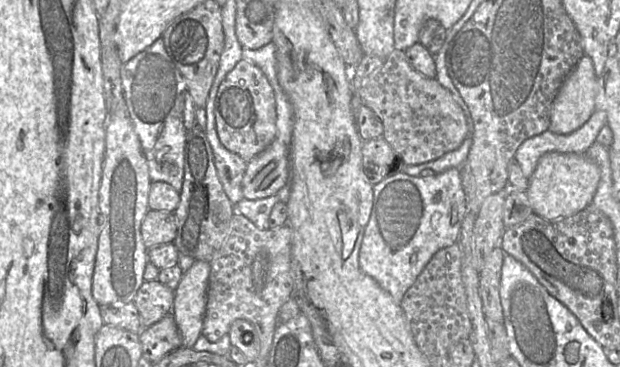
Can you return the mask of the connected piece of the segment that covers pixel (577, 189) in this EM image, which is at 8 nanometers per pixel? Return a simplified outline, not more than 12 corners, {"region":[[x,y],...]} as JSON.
{"region":[[548,152],[526,192],[557,220],[591,204],[600,178],[585,154]]}

